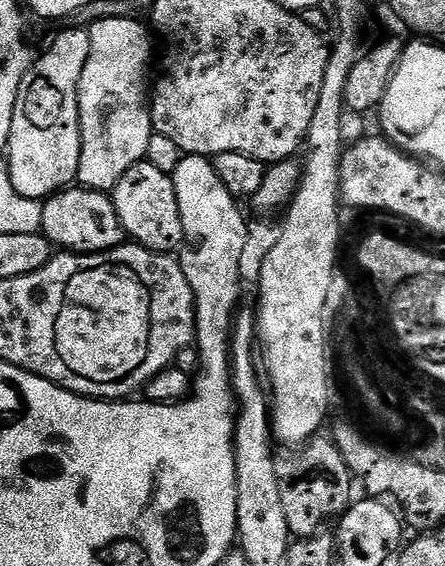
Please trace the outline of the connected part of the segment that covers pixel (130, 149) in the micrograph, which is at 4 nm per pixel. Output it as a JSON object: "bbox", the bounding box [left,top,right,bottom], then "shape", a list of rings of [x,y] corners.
{"bbox":[77,18,154,193],"shape":[[[105,18],[90,25],[87,32],[89,58],[79,83],[79,129],[83,141],[77,180],[93,191],[110,193],[125,170],[146,159],[149,138],[154,132],[149,80],[147,84],[152,33],[143,23],[142,19]]]}

